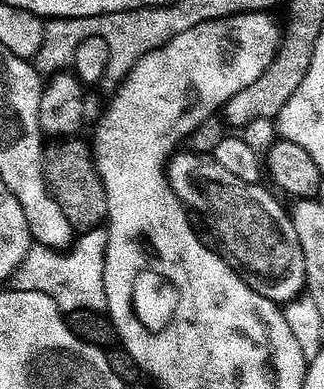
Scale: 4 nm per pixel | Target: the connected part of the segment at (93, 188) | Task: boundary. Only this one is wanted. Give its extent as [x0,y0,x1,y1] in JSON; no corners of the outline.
[44,138,110,233]

